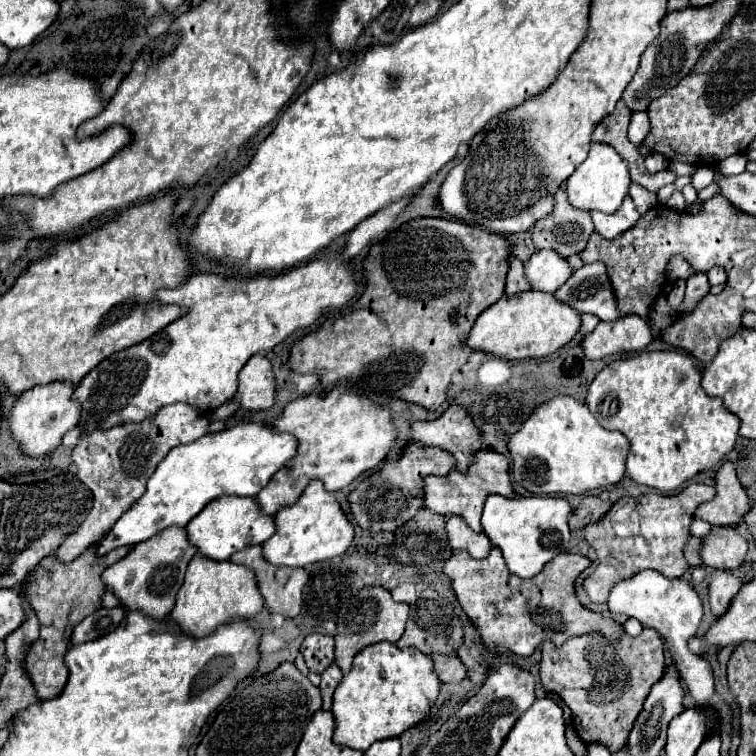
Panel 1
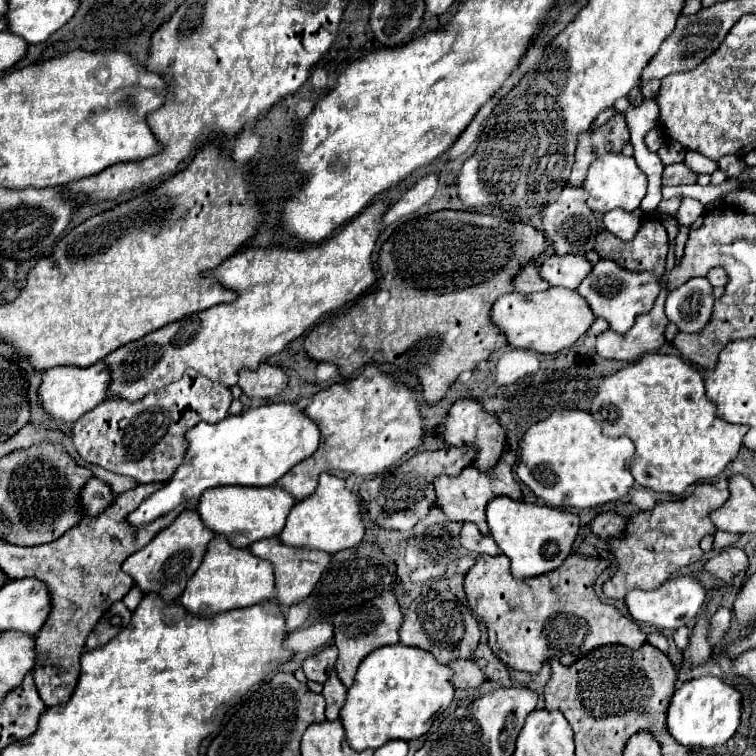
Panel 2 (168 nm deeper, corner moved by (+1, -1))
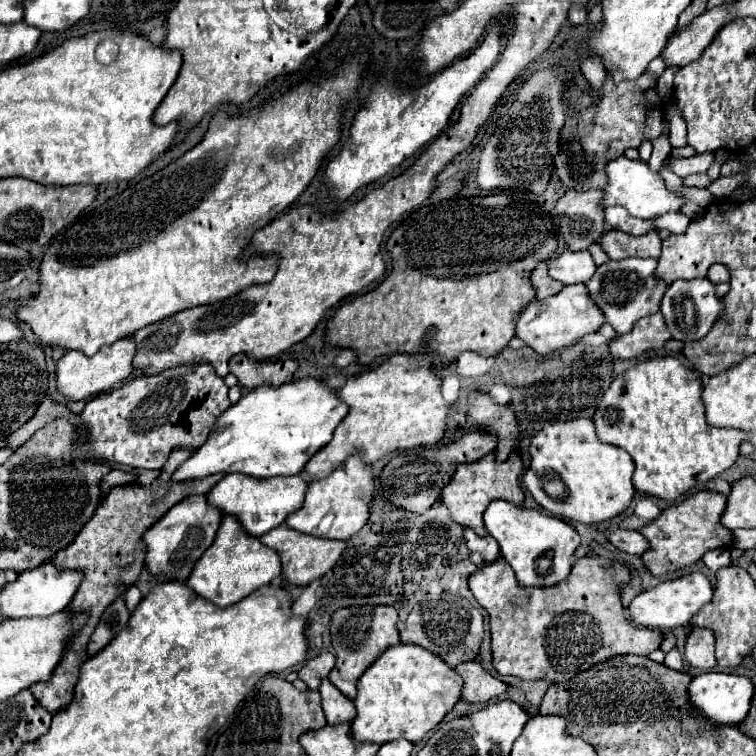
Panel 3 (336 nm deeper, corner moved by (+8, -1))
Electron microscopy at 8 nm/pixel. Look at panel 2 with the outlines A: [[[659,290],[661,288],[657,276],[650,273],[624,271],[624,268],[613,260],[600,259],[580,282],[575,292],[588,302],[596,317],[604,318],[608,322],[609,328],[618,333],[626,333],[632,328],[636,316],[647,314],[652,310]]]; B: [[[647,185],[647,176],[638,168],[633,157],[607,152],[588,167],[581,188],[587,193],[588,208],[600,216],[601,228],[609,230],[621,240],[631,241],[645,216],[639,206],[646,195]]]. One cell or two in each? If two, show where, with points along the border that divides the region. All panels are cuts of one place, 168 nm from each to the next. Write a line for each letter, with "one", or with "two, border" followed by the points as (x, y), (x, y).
A: one
B: two, border (638, 209), (636, 208), (632, 211), (625, 211), (621, 208), (611, 209), (600, 216)

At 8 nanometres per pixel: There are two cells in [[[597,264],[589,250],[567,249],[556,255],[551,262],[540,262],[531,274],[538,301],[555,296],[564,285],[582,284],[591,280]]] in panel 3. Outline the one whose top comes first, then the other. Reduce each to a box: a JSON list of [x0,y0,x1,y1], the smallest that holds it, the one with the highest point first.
[[549,249,597,285],[531,261,564,301]]

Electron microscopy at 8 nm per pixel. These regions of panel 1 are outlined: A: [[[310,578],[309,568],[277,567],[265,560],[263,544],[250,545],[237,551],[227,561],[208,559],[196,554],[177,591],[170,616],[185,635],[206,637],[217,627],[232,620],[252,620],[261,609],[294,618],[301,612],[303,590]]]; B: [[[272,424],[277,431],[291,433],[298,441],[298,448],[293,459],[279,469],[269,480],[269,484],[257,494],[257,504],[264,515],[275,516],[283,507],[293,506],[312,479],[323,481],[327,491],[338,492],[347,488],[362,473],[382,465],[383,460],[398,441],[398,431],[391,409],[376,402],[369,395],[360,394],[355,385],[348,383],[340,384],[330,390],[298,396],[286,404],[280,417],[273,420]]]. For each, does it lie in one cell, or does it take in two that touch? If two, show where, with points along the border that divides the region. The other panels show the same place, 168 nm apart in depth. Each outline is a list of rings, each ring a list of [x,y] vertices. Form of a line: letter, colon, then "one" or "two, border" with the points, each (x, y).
A: two, border (228, 560), (246, 565), (252, 570), (264, 600), (263, 605), (265, 608)
B: one

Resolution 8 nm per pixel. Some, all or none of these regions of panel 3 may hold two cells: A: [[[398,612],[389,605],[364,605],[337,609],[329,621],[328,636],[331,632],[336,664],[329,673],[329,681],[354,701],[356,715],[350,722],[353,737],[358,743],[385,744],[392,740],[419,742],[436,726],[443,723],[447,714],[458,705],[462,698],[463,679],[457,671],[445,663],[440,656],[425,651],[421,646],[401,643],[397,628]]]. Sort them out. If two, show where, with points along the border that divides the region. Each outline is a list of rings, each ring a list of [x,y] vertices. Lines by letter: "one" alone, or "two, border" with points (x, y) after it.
A: two, border (400, 643), (385, 649), (358, 678), (354, 700)

